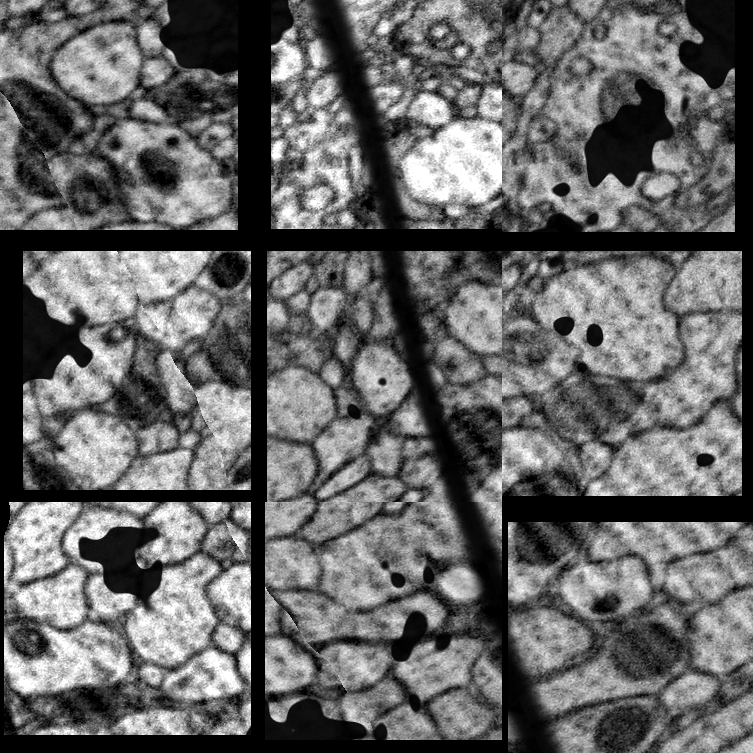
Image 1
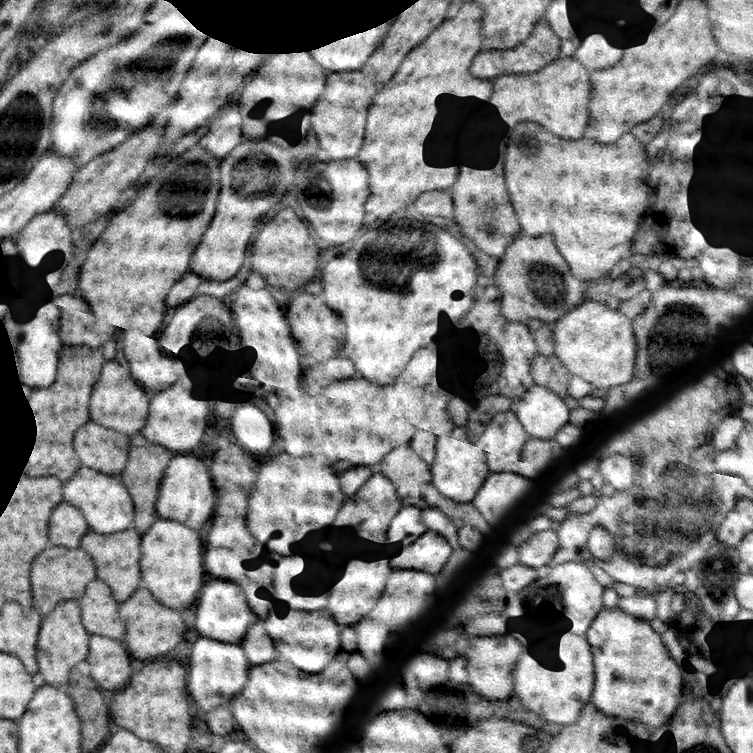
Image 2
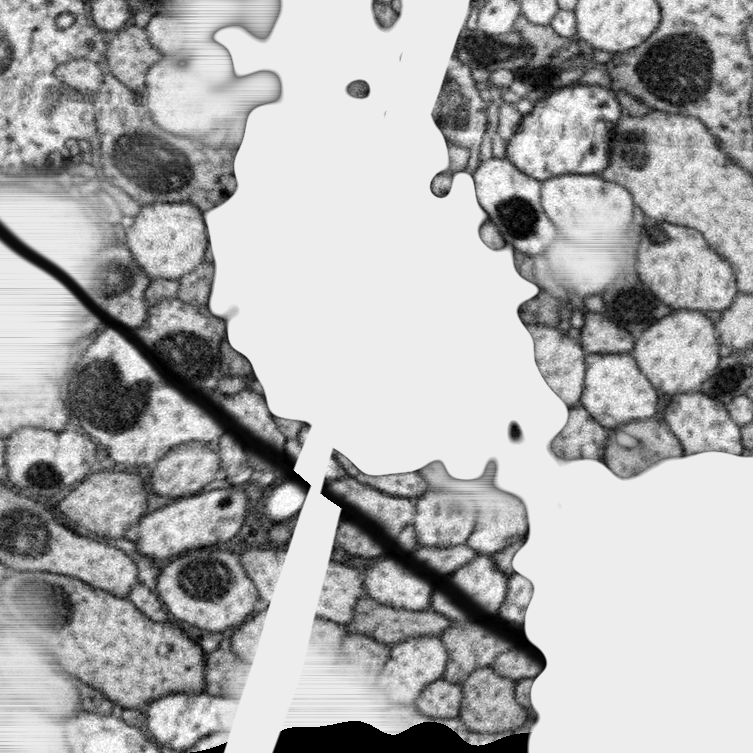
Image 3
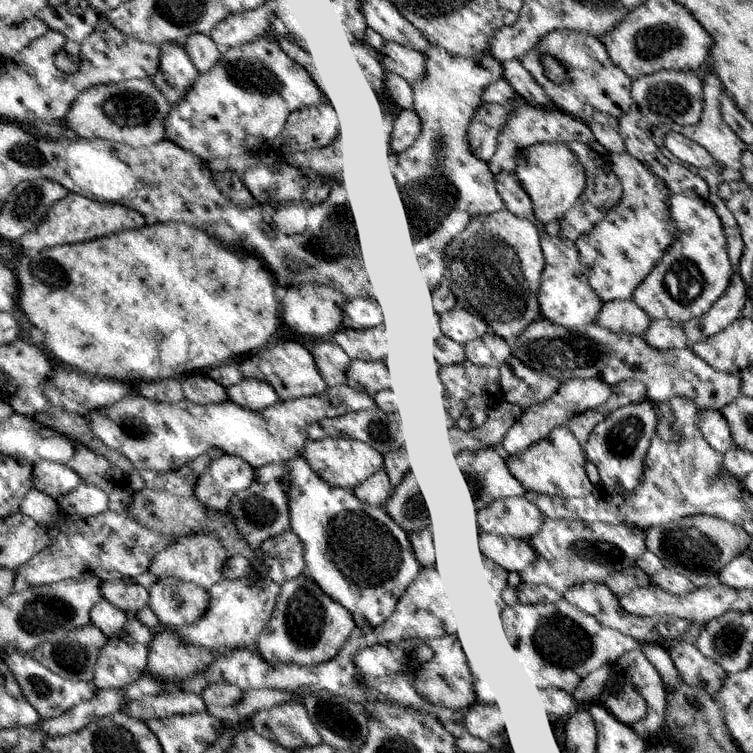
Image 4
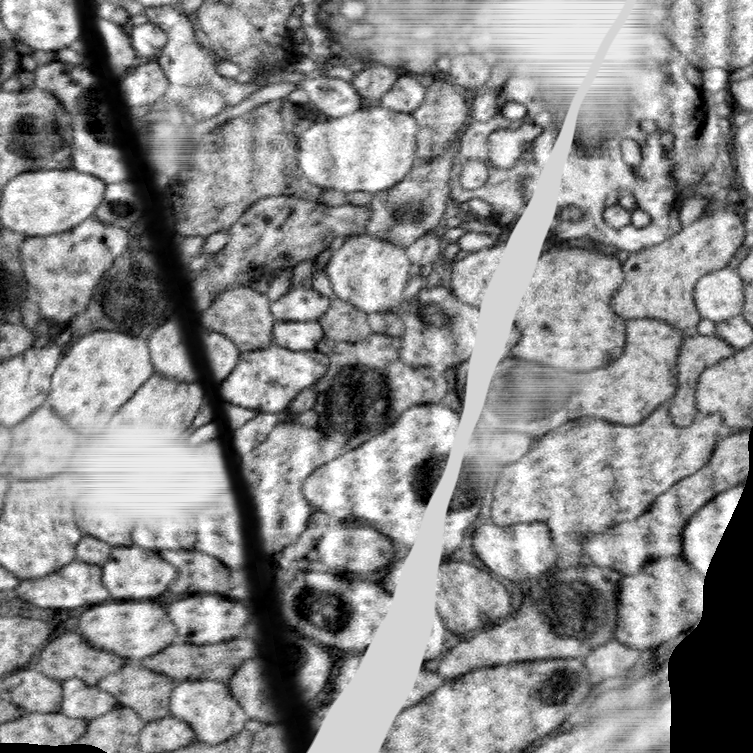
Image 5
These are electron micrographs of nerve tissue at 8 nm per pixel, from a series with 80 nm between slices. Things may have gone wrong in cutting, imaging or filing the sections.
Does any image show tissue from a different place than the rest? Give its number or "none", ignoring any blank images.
4

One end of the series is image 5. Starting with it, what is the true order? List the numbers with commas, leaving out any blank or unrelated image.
5, 1, 3, 2

